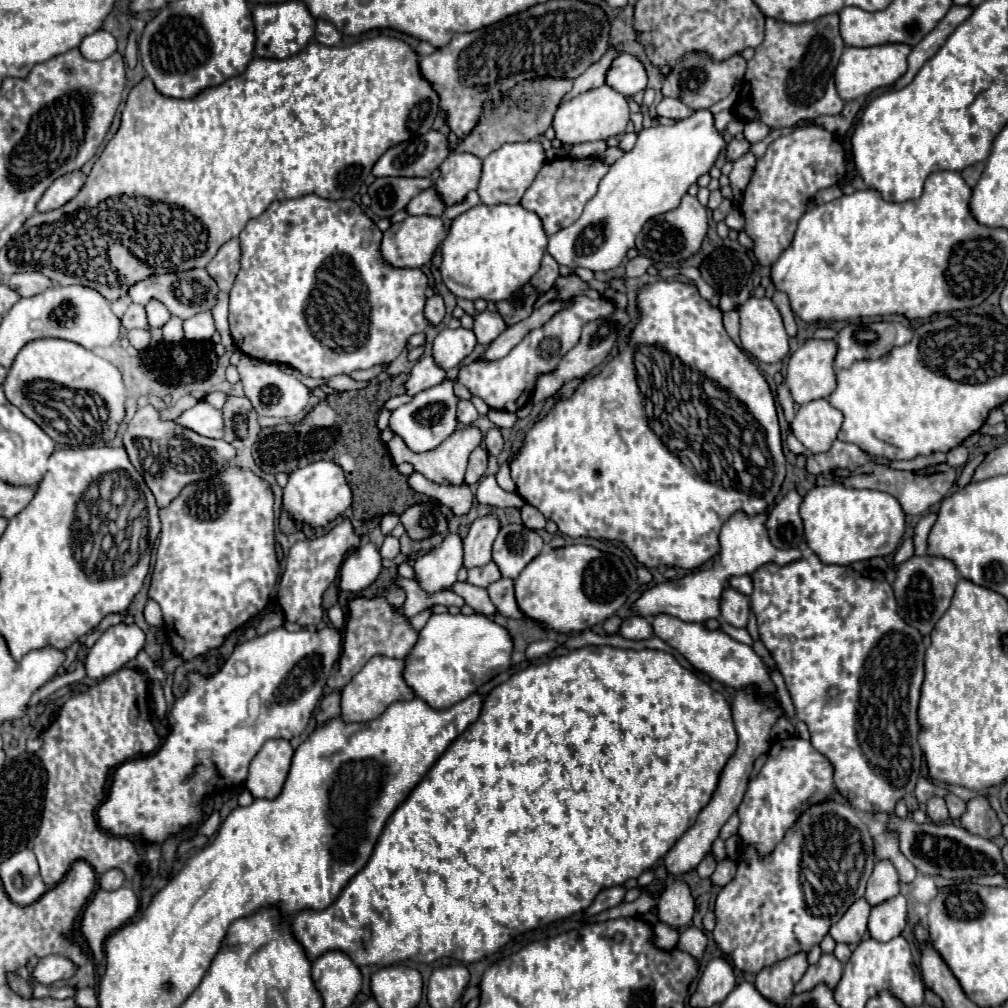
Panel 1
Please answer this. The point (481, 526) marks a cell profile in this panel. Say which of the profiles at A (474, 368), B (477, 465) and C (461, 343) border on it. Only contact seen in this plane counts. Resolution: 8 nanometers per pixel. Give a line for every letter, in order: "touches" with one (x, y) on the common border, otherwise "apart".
A: apart
B: apart
C: apart

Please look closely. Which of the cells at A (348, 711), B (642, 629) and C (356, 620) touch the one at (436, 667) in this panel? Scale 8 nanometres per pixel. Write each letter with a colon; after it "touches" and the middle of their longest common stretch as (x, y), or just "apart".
A: touches (404, 681)
B: apart
C: touches (411, 646)

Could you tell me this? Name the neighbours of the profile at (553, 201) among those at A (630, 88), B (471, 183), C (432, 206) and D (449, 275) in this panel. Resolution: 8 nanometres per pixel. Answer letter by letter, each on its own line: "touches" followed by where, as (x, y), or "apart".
A: apart
B: apart
C: apart
D: touches (537, 217)

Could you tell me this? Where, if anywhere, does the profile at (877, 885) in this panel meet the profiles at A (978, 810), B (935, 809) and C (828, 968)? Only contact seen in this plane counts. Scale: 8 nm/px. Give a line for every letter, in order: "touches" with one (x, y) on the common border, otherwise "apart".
A: apart
B: apart
C: apart

